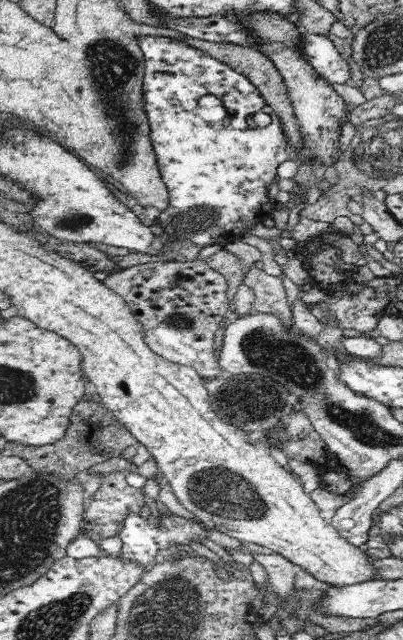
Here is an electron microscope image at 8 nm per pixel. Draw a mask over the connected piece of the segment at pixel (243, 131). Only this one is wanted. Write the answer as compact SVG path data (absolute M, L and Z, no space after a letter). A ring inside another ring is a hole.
M152 35L138 36L137 40L146 61L142 97L150 123L152 147L158 157L162 182L168 189L172 213L178 213L172 219L168 218L168 223L171 220L174 225L172 232L164 230L160 220L155 220L152 224L162 228L164 237L174 233L176 240L181 240L188 233L190 241L202 249L206 245L216 244L223 247L226 243L243 237L258 221L267 223L274 214L271 211L274 201L268 197L268 187L278 175L276 169L280 163L297 157L282 129L280 115L274 115L272 108L266 105L265 99L262 99L256 86L246 76L227 63L186 44L184 40ZM204 95L214 95L222 101L222 107L226 109L224 119L206 119L206 111L198 107L198 99ZM260 111L271 115L272 122L266 127L251 123L251 117Z

